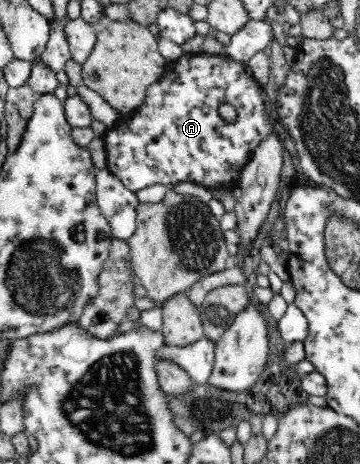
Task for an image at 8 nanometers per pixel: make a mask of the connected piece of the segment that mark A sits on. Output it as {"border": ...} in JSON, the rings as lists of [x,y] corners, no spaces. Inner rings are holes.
{"border":[[[182,54],[175,60],[167,61],[164,76],[148,86],[144,102],[136,110],[122,115],[112,128],[106,127],[101,136],[106,152],[106,168],[135,193],[154,184],[166,186],[177,182],[204,186],[211,194],[233,192],[240,180],[240,172],[254,149],[273,130],[270,117],[272,108],[264,87],[255,79],[252,69],[241,63],[237,54]],[[222,104],[232,105],[236,109],[238,116],[232,124],[222,120],[219,113]]]}

